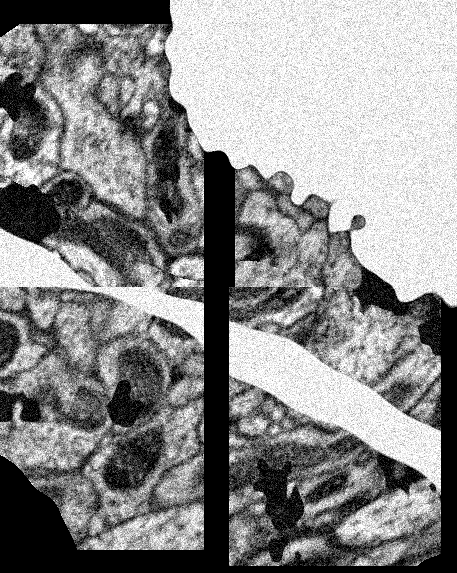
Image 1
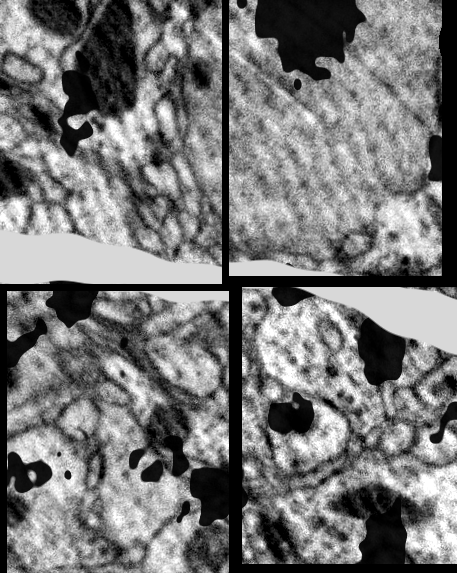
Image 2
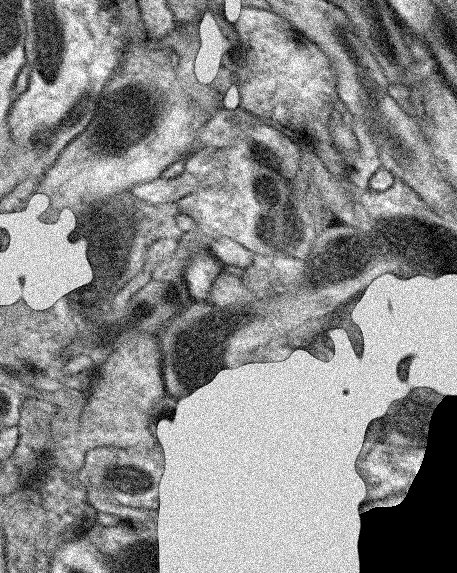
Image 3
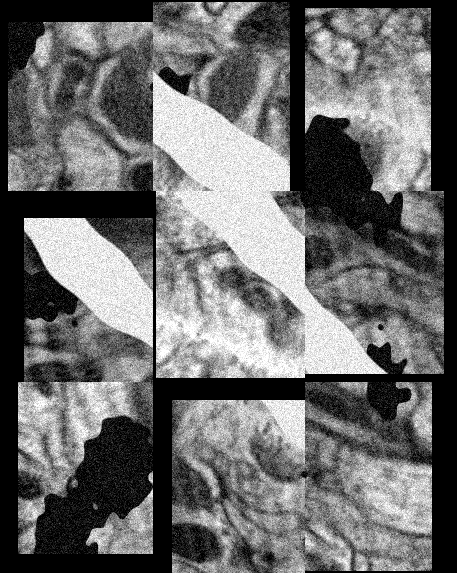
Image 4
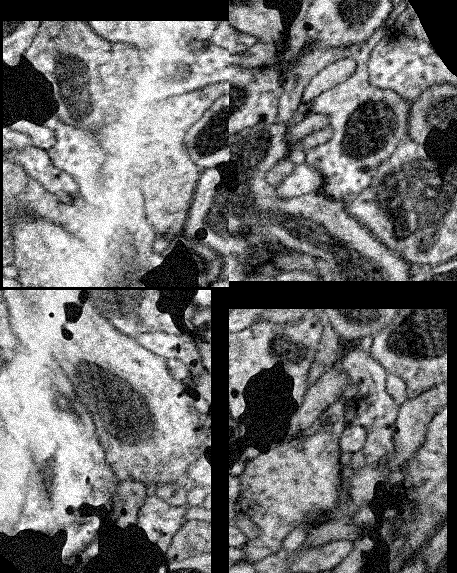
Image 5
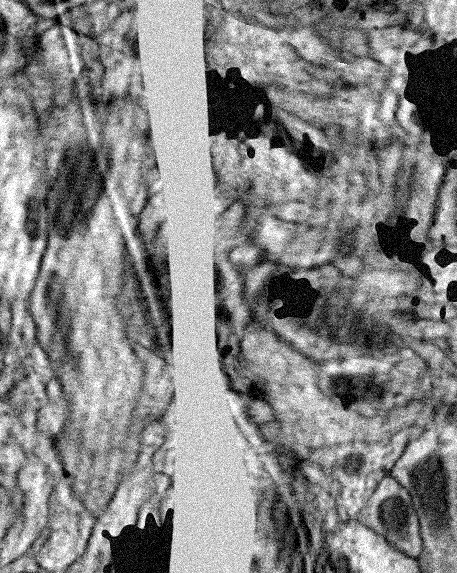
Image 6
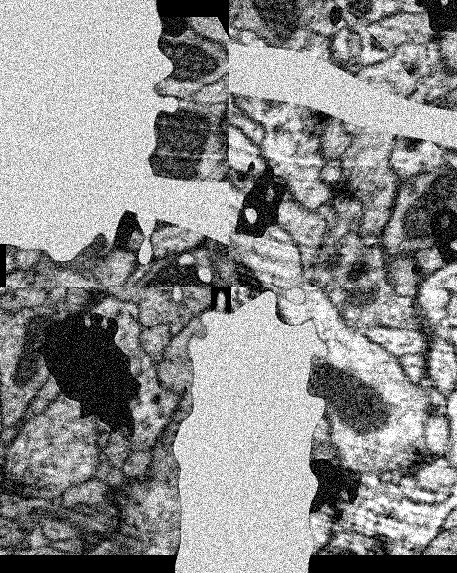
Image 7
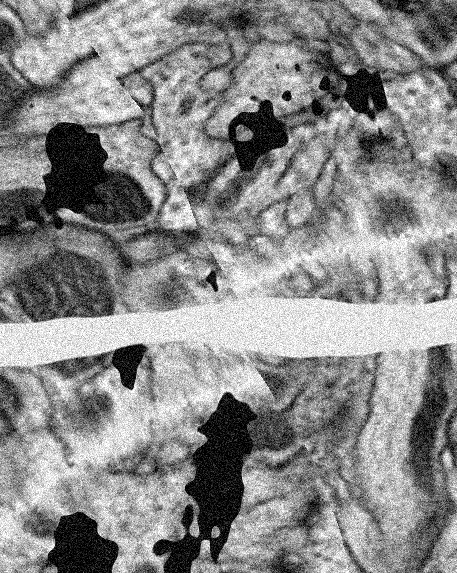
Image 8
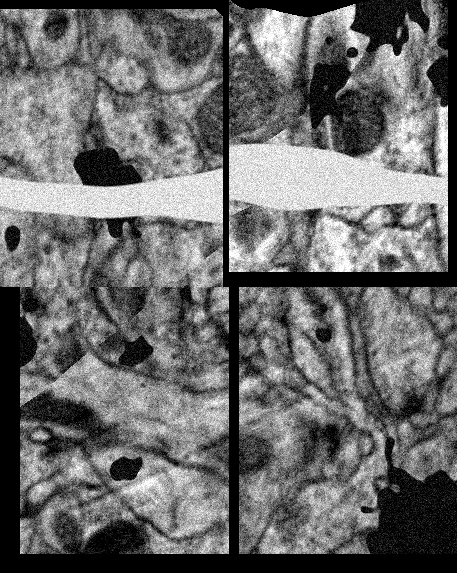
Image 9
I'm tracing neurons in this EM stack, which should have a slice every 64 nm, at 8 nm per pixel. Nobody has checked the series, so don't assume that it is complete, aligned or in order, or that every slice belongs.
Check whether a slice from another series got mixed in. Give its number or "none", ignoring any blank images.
2

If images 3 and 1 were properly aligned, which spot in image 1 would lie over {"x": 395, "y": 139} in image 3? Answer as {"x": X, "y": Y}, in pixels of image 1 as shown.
{"x": 248, "y": 474}

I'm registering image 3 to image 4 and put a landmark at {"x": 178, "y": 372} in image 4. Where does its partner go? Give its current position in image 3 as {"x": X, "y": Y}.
{"x": 155, "y": 222}

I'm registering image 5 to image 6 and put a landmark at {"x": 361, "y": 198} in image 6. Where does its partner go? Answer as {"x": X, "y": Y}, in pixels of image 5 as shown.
{"x": 308, "y": 274}

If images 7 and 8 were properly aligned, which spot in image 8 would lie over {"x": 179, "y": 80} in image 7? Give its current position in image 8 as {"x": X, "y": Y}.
{"x": 17, "y": 382}

